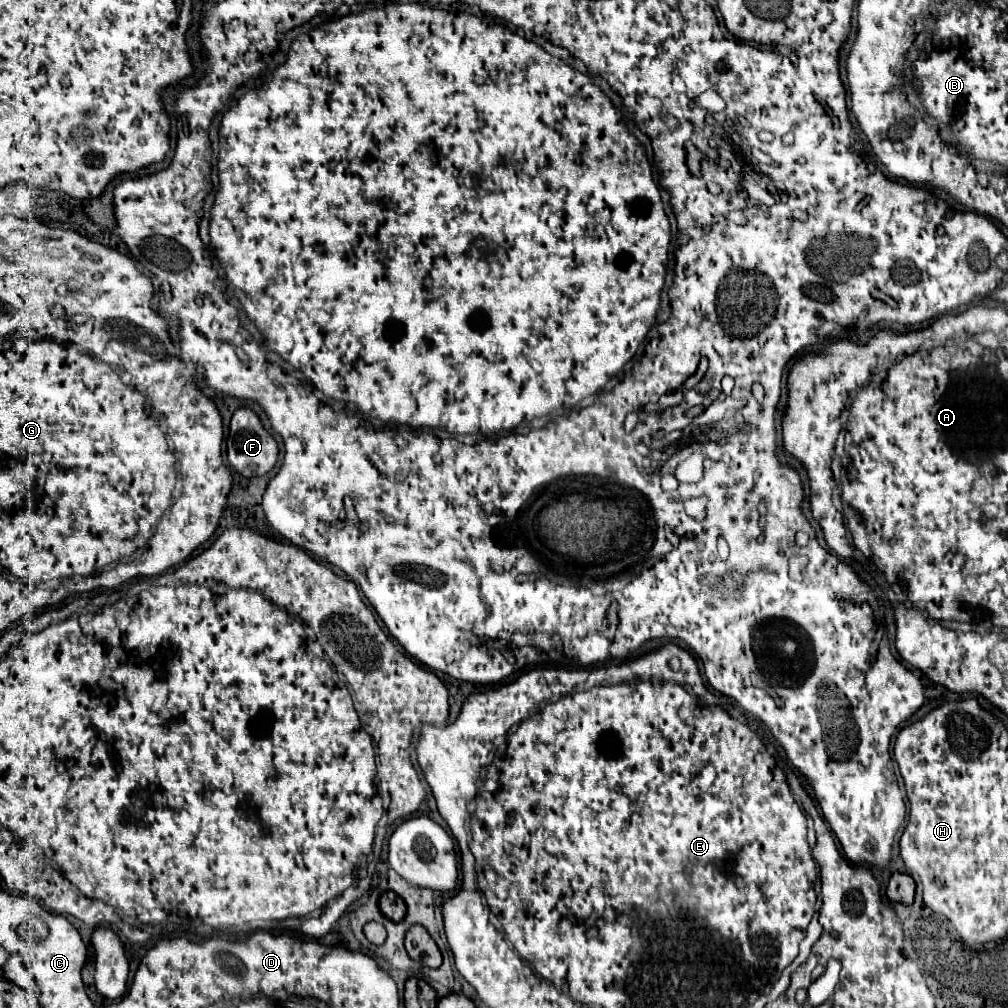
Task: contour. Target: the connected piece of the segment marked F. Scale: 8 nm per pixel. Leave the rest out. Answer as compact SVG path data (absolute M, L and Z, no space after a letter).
M241 406L233 412L233 418L231 418L231 428L229 428L229 438L227 438L227 458L229 458L229 466L251 478L251 476L263 476L267 474L275 462L277 462L277 456L279 456L279 446L275 442L275 438L271 436L271 432L263 426L263 422L259 420L259 416L247 408L247 406Z

